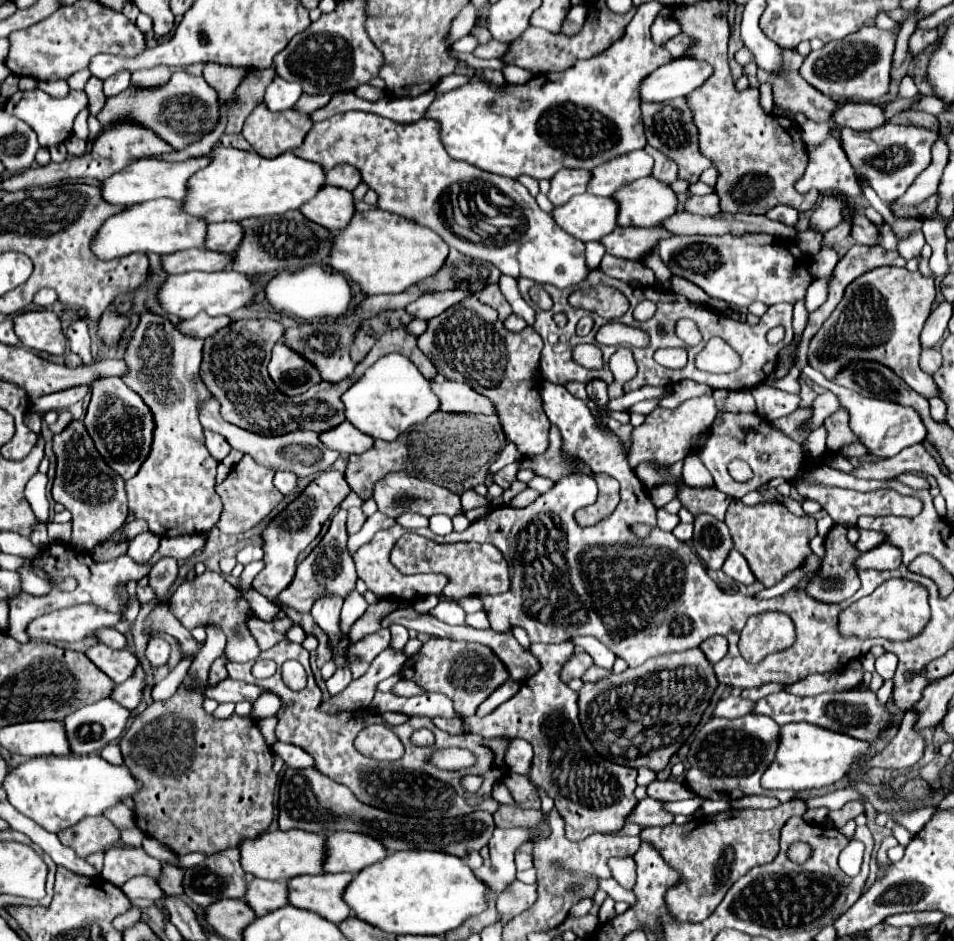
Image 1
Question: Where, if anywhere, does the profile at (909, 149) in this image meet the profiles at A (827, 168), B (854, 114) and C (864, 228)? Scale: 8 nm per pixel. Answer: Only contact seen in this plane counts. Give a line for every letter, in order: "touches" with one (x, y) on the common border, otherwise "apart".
A: touches (845, 153)
B: touches (862, 130)
C: apart

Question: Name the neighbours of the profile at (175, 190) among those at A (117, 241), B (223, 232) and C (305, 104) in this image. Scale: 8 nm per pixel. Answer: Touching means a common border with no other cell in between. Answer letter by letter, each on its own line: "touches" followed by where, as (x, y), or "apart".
A: touches (154, 199)
B: apart
C: apart

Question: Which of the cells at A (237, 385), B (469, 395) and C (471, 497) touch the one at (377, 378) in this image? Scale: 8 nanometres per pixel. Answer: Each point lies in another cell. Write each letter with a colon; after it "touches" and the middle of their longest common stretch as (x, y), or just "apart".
A: touches (343, 402)
B: touches (435, 395)
C: apart

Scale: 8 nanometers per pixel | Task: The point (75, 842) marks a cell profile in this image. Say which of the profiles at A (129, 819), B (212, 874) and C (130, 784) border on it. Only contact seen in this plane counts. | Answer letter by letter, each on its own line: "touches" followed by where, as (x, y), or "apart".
A: touches (111, 822)
B: apart
C: touches (79, 821)

